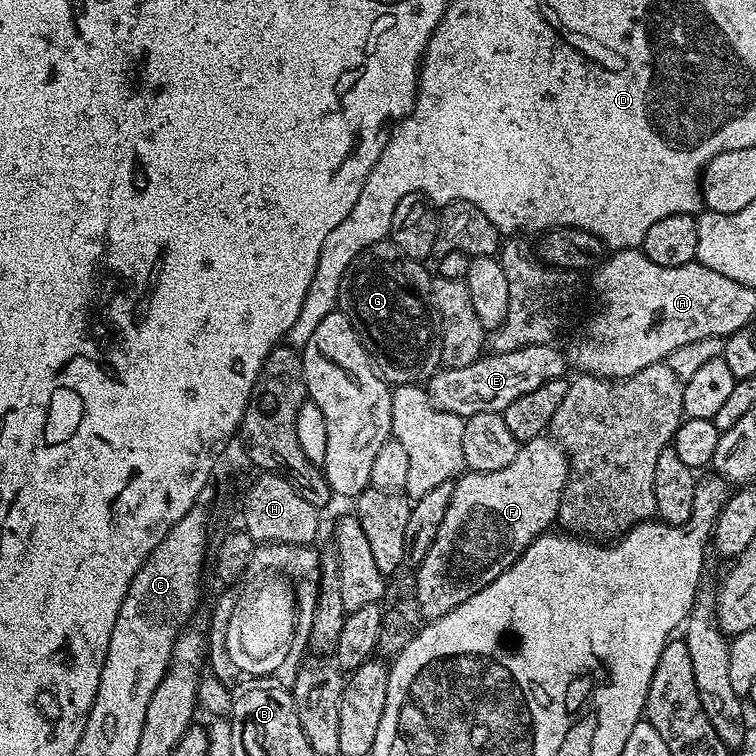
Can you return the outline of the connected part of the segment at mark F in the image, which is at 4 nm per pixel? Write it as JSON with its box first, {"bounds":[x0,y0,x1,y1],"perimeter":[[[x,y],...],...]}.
{"bounds":[414,435,568,622],"perimeter":[[[547,435],[539,436],[533,440],[523,441],[518,450],[518,454],[514,458],[514,462],[510,462],[510,466],[502,466],[502,470],[494,470],[493,472],[465,471],[454,483],[454,494],[450,498],[450,506],[446,506],[446,518],[442,518],[442,526],[438,526],[438,534],[433,538],[426,558],[415,569],[416,580],[414,579],[414,587],[416,589],[416,597],[420,603],[421,617],[428,622],[437,620],[437,618],[446,615],[450,610],[454,610],[462,602],[466,602],[466,598],[478,594],[478,590],[490,586],[490,582],[497,580],[539,536],[545,535],[551,529],[548,528],[551,524],[555,525],[557,523],[560,514],[560,499],[564,493],[564,487],[567,481],[568,456],[558,447],[555,440],[549,438]]]}

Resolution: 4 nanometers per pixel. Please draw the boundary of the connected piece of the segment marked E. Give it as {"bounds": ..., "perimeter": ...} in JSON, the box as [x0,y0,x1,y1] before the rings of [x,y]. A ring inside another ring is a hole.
{"bounds":[426,346,565,418],"perimeter":[[[522,346],[518,350],[483,355],[470,366],[441,367],[426,381],[426,391],[430,402],[438,406],[438,410],[446,410],[450,414],[467,418],[483,412],[503,413],[514,398],[522,398],[522,394],[530,394],[530,390],[538,390],[538,386],[546,382],[561,379],[565,375],[564,368],[565,353],[561,349],[559,352],[556,346]]]}

